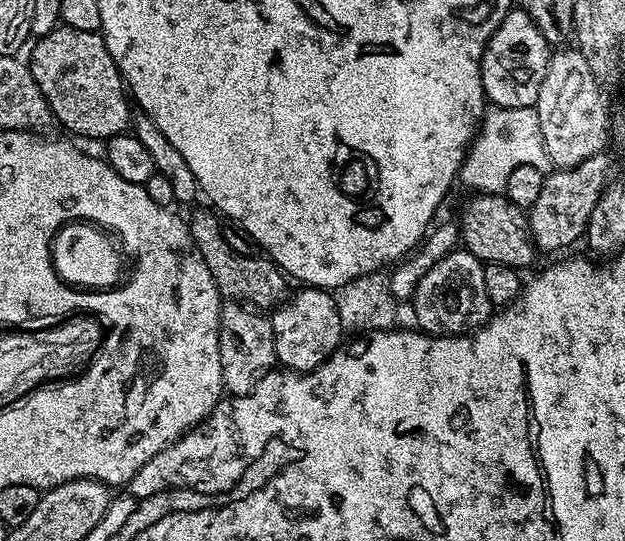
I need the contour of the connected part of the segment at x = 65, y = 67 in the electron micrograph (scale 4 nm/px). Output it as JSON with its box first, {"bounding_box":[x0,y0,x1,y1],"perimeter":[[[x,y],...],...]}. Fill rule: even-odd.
{"bounding_box":[28,24,132,140],"perimeter":[[[62,24],[43,38],[37,39],[34,44],[34,51],[31,52],[30,58],[28,57],[28,65],[40,92],[54,113],[57,125],[67,126],[72,133],[79,134],[82,138],[99,140],[127,133],[132,122],[132,106],[128,101],[128,91],[122,81],[122,73],[116,68],[101,33],[77,30]]]}

